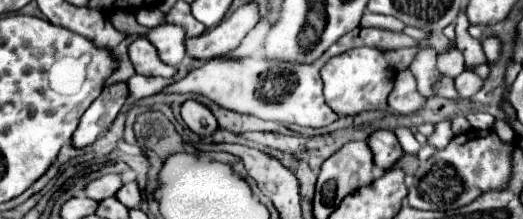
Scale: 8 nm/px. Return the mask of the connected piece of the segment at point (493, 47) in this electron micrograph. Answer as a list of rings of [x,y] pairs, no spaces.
[[[488,36],[486,40],[482,40],[482,46],[484,46],[484,52],[488,56],[488,62],[496,64],[500,60],[500,54],[502,54],[502,40],[498,36]]]

